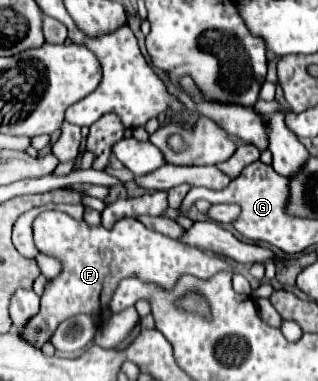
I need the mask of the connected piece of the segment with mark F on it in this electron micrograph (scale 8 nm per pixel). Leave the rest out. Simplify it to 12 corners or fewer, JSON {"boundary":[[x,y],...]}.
{"boundary":[[64,212],[32,228],[62,264],[20,338],[102,326],[124,278],[170,290],[184,274],[236,274],[224,258],[134,218],[108,230]]}

